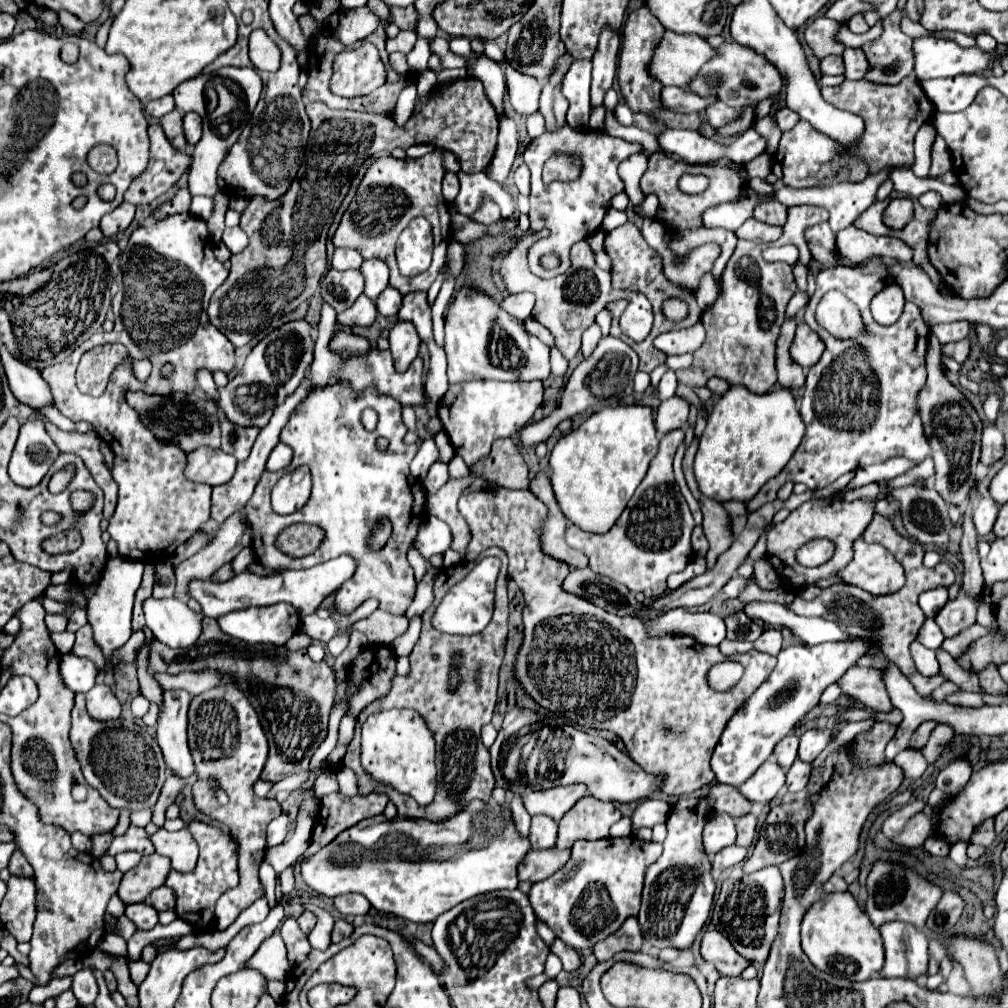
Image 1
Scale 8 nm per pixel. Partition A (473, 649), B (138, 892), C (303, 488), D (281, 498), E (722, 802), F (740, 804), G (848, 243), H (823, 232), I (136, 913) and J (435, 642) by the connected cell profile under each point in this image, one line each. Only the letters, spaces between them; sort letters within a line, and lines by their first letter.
A J
B
C D
E F
G
H
I

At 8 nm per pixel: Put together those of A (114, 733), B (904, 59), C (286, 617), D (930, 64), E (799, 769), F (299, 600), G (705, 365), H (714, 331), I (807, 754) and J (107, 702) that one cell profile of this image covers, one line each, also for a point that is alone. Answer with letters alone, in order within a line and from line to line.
A
B
C
D
E
F
G H
I
J

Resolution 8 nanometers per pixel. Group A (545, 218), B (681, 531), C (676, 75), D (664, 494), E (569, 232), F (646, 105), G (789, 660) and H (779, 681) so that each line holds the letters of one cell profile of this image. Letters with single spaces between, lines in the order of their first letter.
A E
B D
C
F
G H

